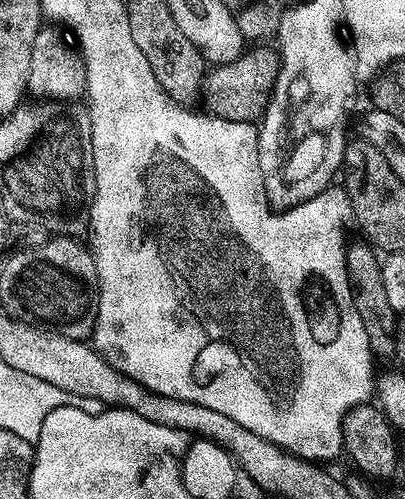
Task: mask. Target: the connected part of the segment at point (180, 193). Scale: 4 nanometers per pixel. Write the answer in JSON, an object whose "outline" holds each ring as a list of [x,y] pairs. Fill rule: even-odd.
{"outline":[[[145,60],[145,65],[129,65],[129,69],[85,69],[85,88],[87,112],[89,114],[89,122],[91,123],[91,143],[93,144],[93,162],[95,163],[95,195],[93,196],[93,211],[91,224],[91,238],[93,237],[93,245],[91,244],[91,252],[93,260],[97,263],[97,286],[101,294],[99,295],[99,311],[97,312],[97,326],[93,328],[93,336],[91,344],[98,353],[104,357],[107,363],[111,363],[119,371],[123,371],[131,379],[138,381],[143,387],[147,387],[152,393],[159,395],[167,395],[171,399],[183,399],[191,403],[203,403],[203,407],[211,407],[211,411],[219,411],[223,415],[227,415],[227,419],[235,419],[235,423],[239,423],[239,427],[247,427],[247,431],[255,431],[255,435],[259,435],[263,439],[267,439],[271,443],[275,443],[280,449],[284,449],[293,453],[297,457],[301,457],[305,461],[314,463],[329,463],[333,456],[338,452],[342,452],[341,444],[341,421],[346,414],[356,405],[364,405],[374,396],[375,393],[375,372],[373,373],[373,364],[375,358],[369,340],[367,339],[367,331],[363,327],[363,319],[359,317],[348,317],[343,312],[343,323],[339,323],[337,328],[337,336],[332,341],[324,343],[315,343],[311,339],[311,326],[309,323],[309,313],[305,309],[305,301],[301,298],[301,292],[305,289],[305,280],[314,273],[317,277],[322,277],[329,285],[337,285],[337,305],[343,307],[349,300],[353,298],[351,295],[351,287],[349,286],[349,276],[347,275],[347,267],[345,266],[345,250],[347,248],[347,240],[345,241],[345,213],[350,212],[349,199],[345,195],[344,188],[329,187],[307,201],[305,204],[297,205],[293,209],[288,209],[285,212],[276,212],[270,208],[268,199],[265,197],[265,192],[261,186],[261,177],[259,171],[259,151],[257,150],[257,134],[258,126],[247,121],[228,121],[222,117],[212,115],[204,115],[200,117],[197,113],[192,113],[192,108],[183,106],[180,102],[171,99],[169,95],[161,87],[159,81],[155,79],[154,72],[151,71],[151,65],[148,60]]]}

